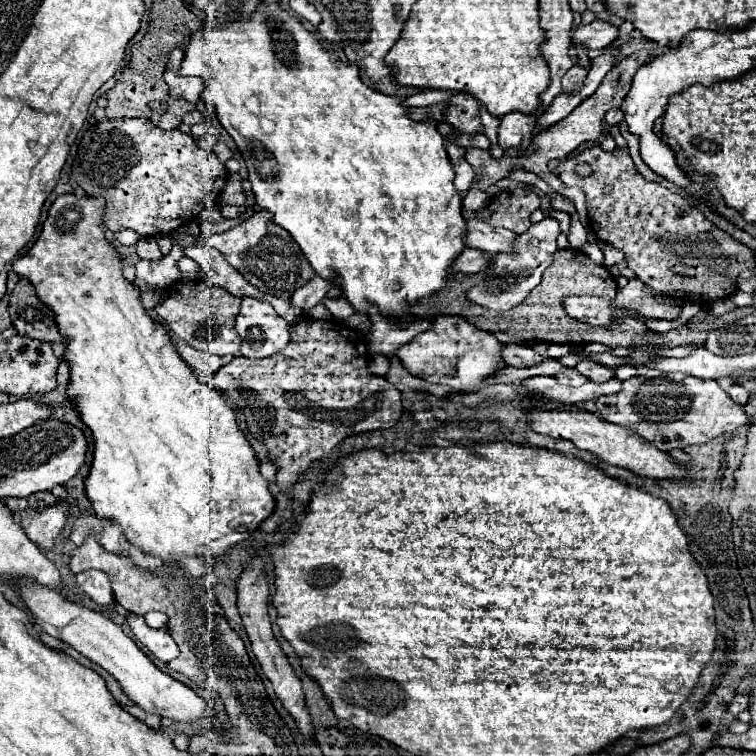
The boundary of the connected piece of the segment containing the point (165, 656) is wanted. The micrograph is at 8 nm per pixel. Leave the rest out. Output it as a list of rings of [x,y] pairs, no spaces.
[[[132,613],[126,617],[126,623],[130,625],[130,629],[136,635],[136,639],[140,643],[144,643],[144,647],[154,657],[158,657],[160,661],[170,663],[174,657],[178,657],[178,653],[180,653],[178,645],[170,637],[168,629],[152,629],[152,627],[146,625],[142,615],[132,615]]]

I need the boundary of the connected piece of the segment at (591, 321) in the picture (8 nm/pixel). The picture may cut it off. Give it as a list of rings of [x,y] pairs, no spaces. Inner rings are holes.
[[[568,297],[562,301],[566,307],[566,313],[578,321],[584,321],[588,325],[608,325],[612,319],[612,301],[606,301],[604,297]]]

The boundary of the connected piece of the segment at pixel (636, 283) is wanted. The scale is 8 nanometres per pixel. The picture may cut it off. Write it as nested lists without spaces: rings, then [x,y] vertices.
[[[638,277],[630,279],[630,283],[624,289],[618,289],[614,305],[622,309],[634,309],[644,317],[654,317],[654,319],[676,319],[682,311],[682,305],[670,301],[664,303],[658,301]]]

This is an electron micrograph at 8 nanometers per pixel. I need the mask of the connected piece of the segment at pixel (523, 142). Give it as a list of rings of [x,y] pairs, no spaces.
[[[508,113],[500,119],[498,127],[498,145],[508,151],[516,149],[518,153],[526,153],[534,135],[534,117],[526,117],[524,113]]]

